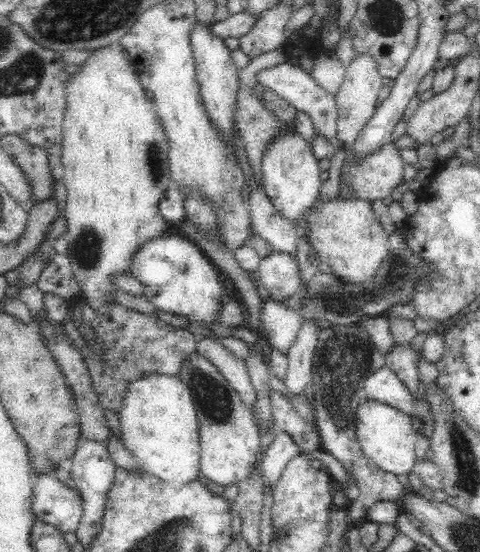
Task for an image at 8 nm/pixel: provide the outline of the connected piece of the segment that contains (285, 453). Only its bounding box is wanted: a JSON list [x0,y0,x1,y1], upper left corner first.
[258,430,299,491]

